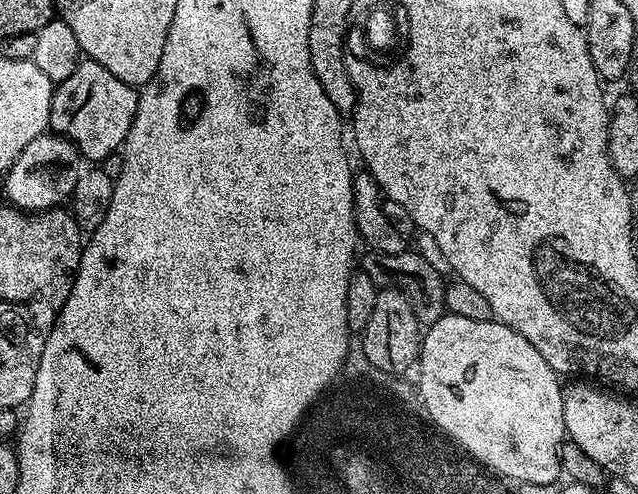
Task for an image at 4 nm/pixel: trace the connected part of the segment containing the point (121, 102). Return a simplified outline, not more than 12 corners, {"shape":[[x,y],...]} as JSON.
{"shape":[[81,59],[53,87],[49,129],[85,161],[123,149],[133,85]]}

